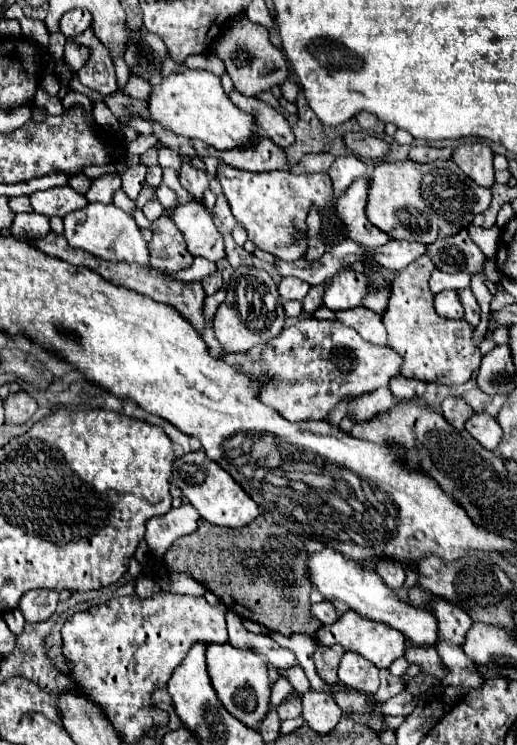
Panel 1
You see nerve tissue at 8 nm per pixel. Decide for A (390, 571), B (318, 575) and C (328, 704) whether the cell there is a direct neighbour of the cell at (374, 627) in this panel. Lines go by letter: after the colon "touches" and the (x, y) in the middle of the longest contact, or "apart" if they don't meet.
A: apart
B: touches (379, 621)
C: apart

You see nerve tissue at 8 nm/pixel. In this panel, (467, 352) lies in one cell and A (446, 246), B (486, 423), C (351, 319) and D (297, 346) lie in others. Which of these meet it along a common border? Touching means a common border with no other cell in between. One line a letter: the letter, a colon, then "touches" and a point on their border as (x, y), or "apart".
A: touches (431, 259)
B: apart
C: touches (385, 329)
D: touches (397, 354)

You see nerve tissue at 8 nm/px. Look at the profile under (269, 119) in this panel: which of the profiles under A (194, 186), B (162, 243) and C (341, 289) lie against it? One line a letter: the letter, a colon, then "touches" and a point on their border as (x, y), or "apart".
A: apart
B: apart
C: apart

